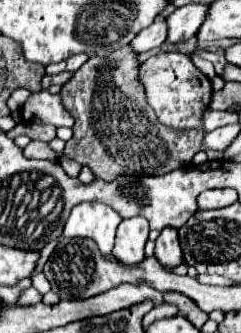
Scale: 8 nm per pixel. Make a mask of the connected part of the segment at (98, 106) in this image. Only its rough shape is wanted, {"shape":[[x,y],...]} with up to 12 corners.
{"shape":[[130,47],[90,57],[60,87],[76,111],[70,157],[94,175],[164,175],[204,131],[160,125]]}

